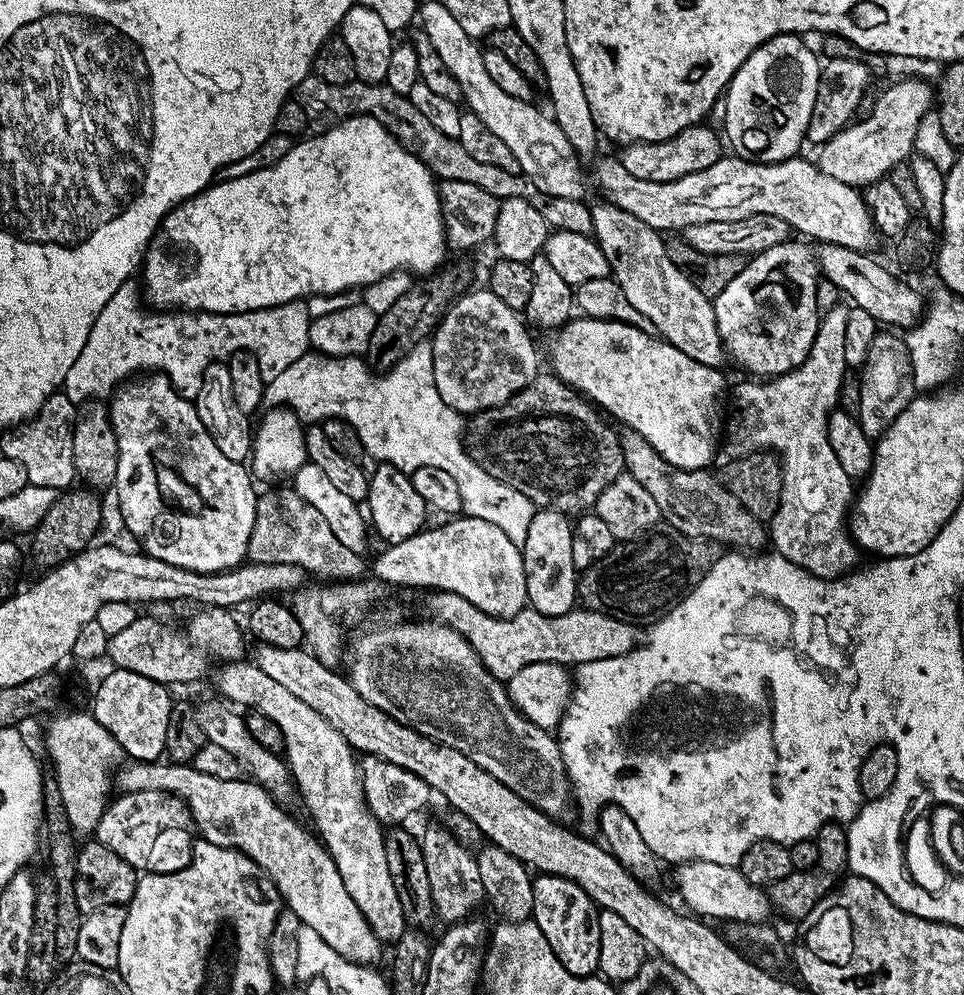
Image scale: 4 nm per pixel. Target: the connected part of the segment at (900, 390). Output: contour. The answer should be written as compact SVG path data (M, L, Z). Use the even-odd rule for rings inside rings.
M892 330L877 331L870 346L870 354L858 376L862 390L858 419L865 434L873 438L879 438L890 427L894 418L898 418L898 414L902 414L902 410L910 406L910 402L918 392L912 380L912 365L908 362L907 343L895 335L899 336Z

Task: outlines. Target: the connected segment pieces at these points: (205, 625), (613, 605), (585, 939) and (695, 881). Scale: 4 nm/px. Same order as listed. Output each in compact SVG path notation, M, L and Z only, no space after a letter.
M205 607L197 612L200 613L188 624L188 636L167 628L160 620L151 620L144 614L137 615L126 630L108 638L107 659L112 659L116 668L142 674L142 678L150 678L165 686L202 679L208 672L208 656L217 656L220 662L245 659L245 633L241 621L239 624L229 609Z
M656 530L651 535L645 534L635 540L617 543L615 548L605 554L603 560L583 569L578 576L579 603L592 612L601 612L637 626L651 626L666 613L671 612L674 606L681 604L696 589L698 582L706 578L706 574L722 554L722 548L719 543L686 538L680 532L660 531Z
M540 874L533 879L534 906L531 919L535 920L538 930L546 934L550 950L575 976L591 976L600 966L600 935L598 918L600 912L596 904L582 890L582 886L562 876Z
M690 860L686 864L681 864L675 869L676 872L676 888L680 891L680 896L684 899L683 907L687 909L689 913L695 914L700 918L707 918L709 921L717 922L716 920L760 920L756 922L764 922L768 915L773 915L774 909L772 904L768 900L767 891L759 884L752 884L748 881L747 878L741 874L739 867L731 868L730 866L718 866L718 862L702 862L701 860Z

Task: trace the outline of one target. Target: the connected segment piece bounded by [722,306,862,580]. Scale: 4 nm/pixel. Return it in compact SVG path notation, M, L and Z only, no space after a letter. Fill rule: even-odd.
M837 306L822 316L817 326L817 336L814 338L809 356L792 372L785 372L782 376L761 382L756 378L744 378L741 384L731 385L730 388L730 411L726 416L726 431L722 436L722 452L728 460L737 460L743 456L748 456L751 452L769 451L775 452L780 458L782 466L782 474L784 481L782 482L782 494L780 495L780 505L774 514L774 518L770 521L770 544L779 555L784 556L790 562L797 564L802 570L806 570L812 576L820 576L823 580L831 580L837 576L843 576L857 567L856 559L862 556L861 549L857 548L856 541L852 539L848 531L848 517L850 509L854 503L854 481L846 474L846 470L842 470L842 466L838 462L838 454L834 454L833 448L830 446L830 434L828 433L828 417L832 415L837 407L840 399L840 387L844 381L846 373L849 371L846 362L846 322L848 321L849 309L844 306Z

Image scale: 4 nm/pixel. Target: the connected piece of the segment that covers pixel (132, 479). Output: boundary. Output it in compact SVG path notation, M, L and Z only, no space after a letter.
M144 374L139 378L129 379L115 389L111 400L112 404L107 405L108 416L112 420L114 434L118 438L118 474L114 485L116 504L120 507L120 516L124 519L129 534L134 539L140 540L141 545L139 544L139 547L147 555L158 558L162 562L170 562L170 566L178 566L191 572L227 572L230 568L238 568L244 564L248 554L250 534L254 530L256 497L258 495L257 489L252 489L254 477L251 471L244 464L230 462L230 458L226 458L226 454L222 454L222 450L218 450L218 446L214 446L206 426L202 426L202 418L198 418L195 403L185 398L169 382L167 376L163 374Z

